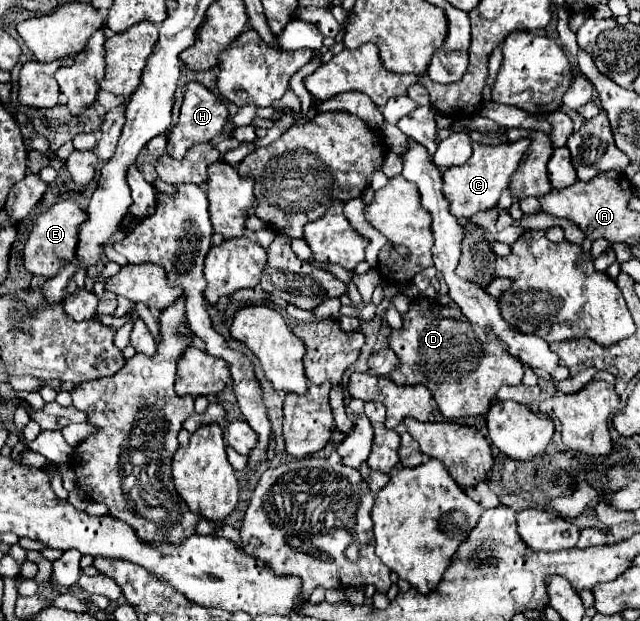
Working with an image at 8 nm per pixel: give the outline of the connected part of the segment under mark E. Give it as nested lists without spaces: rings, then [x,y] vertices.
[[[59,201],[49,211],[39,215],[33,221],[31,235],[23,249],[23,265],[29,273],[41,275],[45,279],[51,279],[57,275],[57,271],[75,259],[75,247],[77,247],[77,227],[87,219],[87,213],[75,203],[75,201]]]

